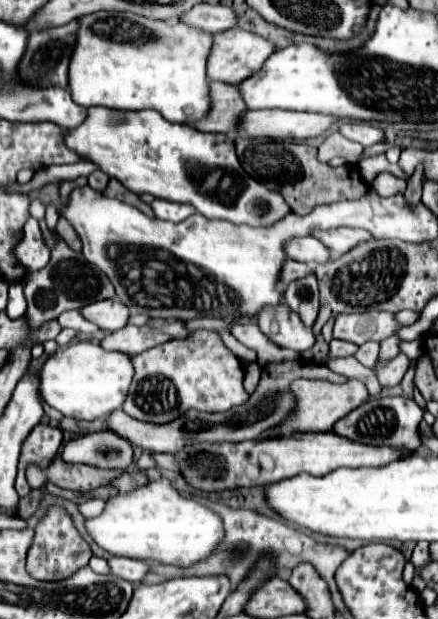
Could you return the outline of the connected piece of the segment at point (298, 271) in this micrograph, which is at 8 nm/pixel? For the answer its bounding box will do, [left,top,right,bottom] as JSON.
[279,259,311,287]

